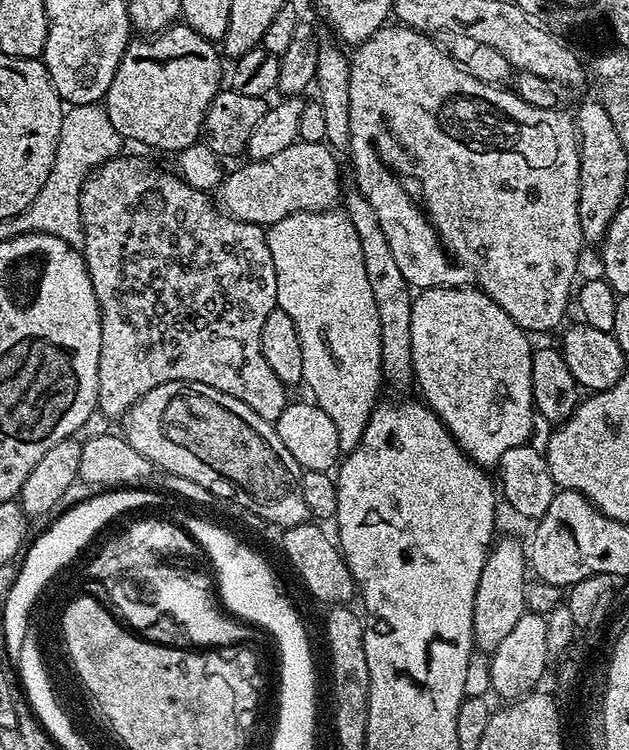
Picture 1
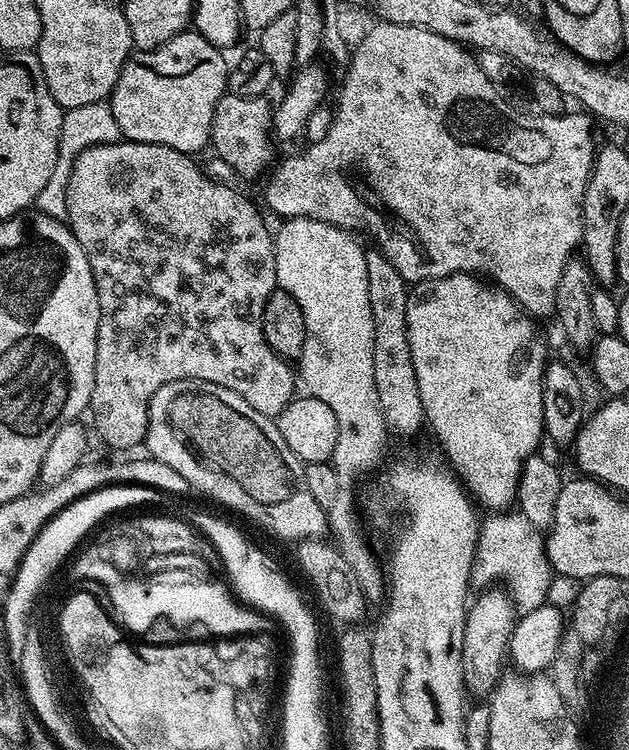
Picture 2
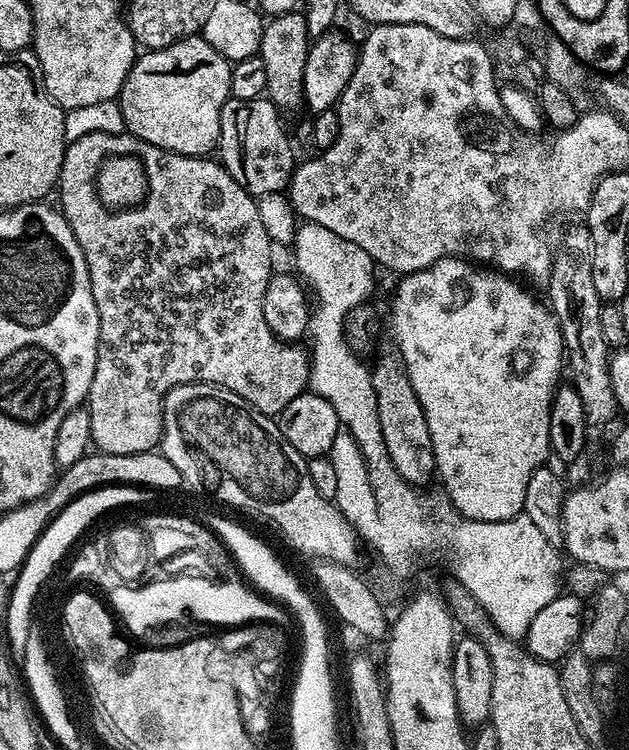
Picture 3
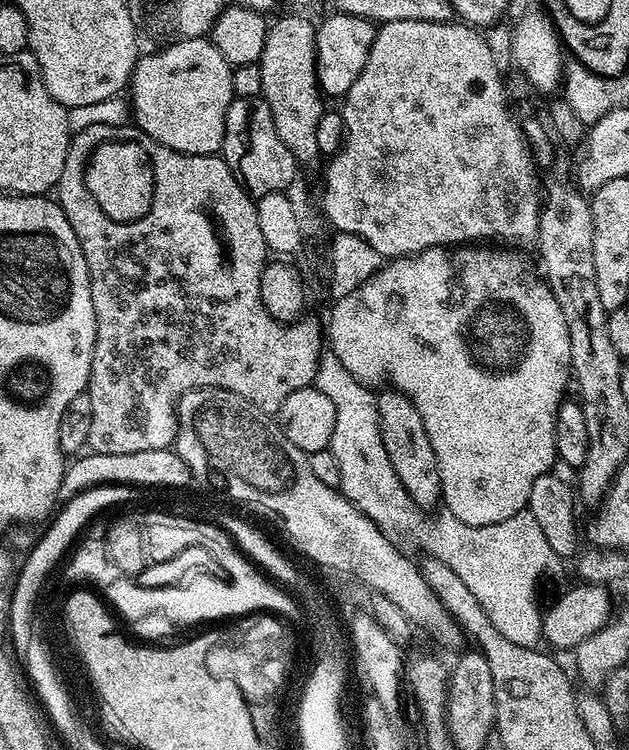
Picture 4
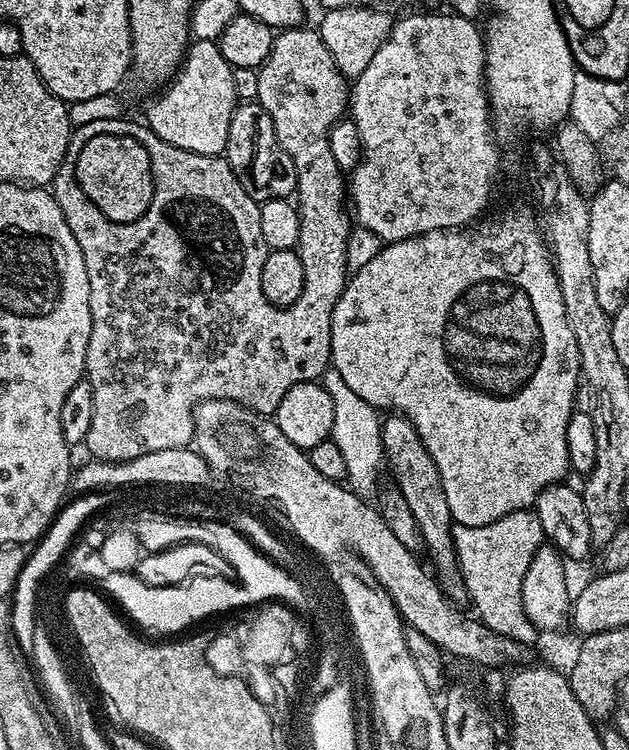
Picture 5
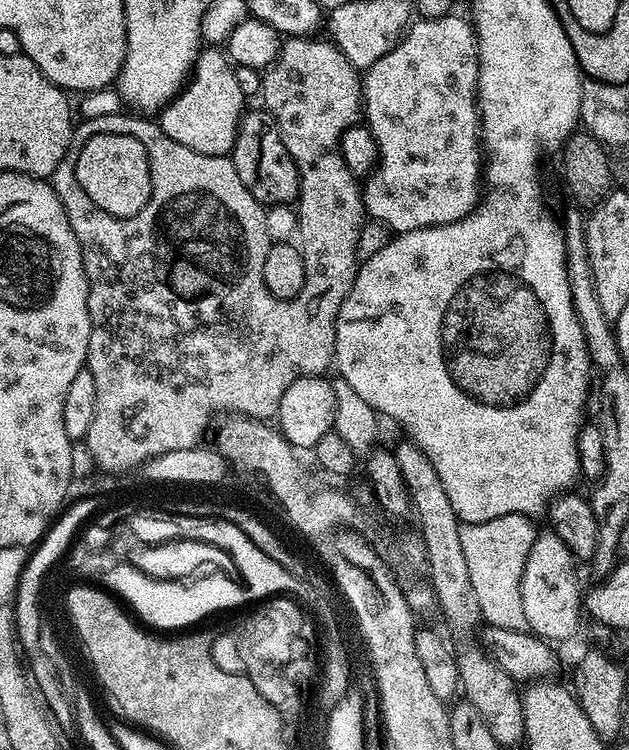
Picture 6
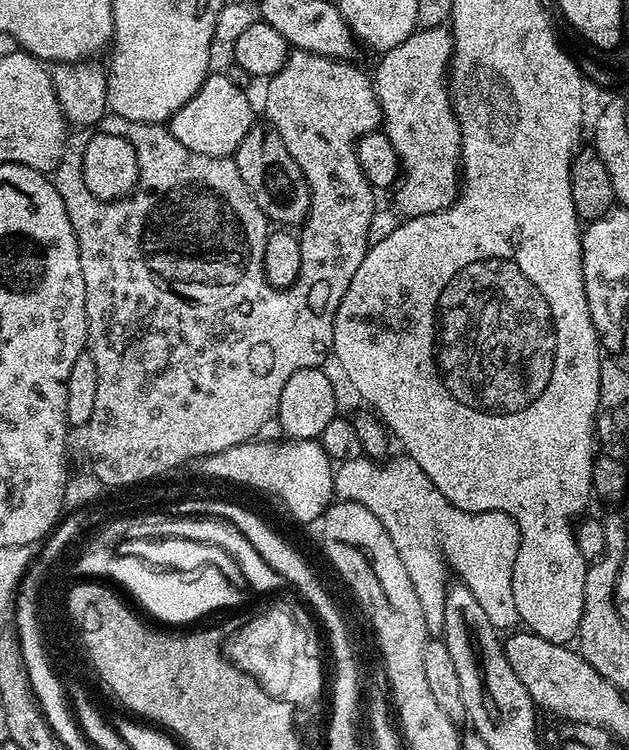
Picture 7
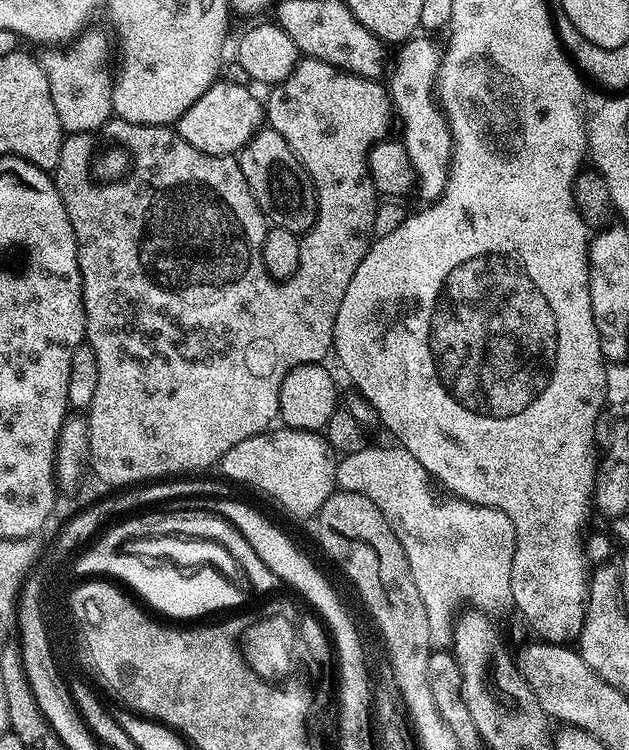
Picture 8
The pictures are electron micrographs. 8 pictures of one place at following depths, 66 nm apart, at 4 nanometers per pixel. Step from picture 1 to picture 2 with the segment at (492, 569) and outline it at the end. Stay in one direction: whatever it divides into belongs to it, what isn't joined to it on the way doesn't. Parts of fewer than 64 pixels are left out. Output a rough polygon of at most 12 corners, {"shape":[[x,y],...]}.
{"shape":[[488,586],[467,609],[462,678],[487,697],[506,668],[517,606]]}

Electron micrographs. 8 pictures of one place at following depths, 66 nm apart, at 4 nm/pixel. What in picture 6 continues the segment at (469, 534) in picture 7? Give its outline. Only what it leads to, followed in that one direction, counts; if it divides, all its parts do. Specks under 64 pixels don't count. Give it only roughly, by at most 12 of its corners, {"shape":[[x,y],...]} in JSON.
{"shape":[[488,516],[460,529],[480,615],[522,632],[520,582],[529,517]]}

